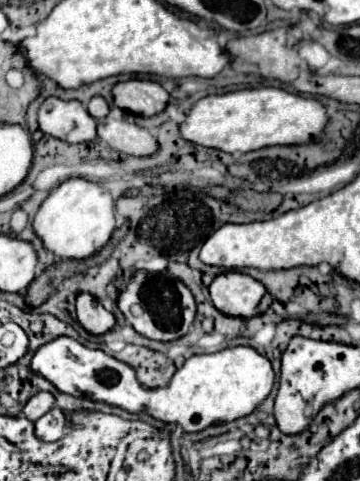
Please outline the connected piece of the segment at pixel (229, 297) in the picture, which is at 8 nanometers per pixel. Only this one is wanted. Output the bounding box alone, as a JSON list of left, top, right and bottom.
[209,271,271,317]

